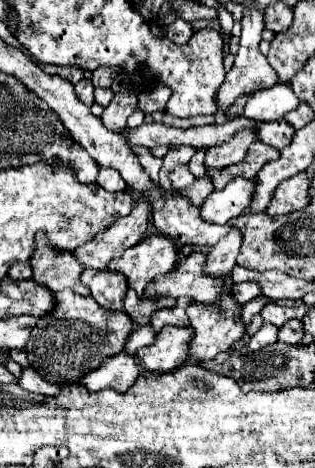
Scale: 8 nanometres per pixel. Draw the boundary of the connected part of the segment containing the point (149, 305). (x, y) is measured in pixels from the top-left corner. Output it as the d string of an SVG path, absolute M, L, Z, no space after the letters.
M127 290L123 310L131 316L131 320L137 326L149 326L151 314L157 310L157 300L145 300L145 298L137 296L133 290Z

